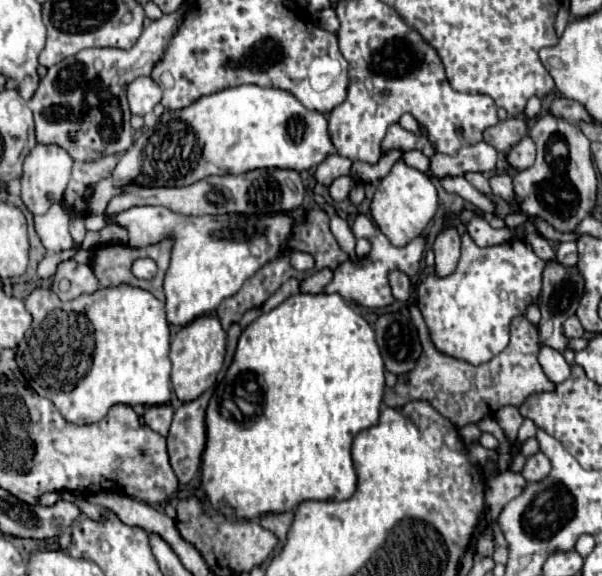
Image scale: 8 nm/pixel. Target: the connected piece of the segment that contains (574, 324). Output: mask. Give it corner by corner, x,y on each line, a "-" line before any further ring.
569,316
569,318
563,322
563,334
565,334
567,338
581,338
581,336
585,334
585,330
583,330
583,326
581,326
581,322
579,322
577,316

